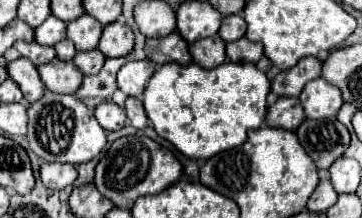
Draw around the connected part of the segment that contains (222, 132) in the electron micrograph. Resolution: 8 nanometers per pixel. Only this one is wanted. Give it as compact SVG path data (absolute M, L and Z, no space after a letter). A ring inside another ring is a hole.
M227 61L215 69L203 69L195 63L183 67L177 63L161 65L155 75L149 79L145 89L145 111L153 123L159 137L171 141L185 157L191 159L209 159L221 151L241 147L247 141L249 129L259 129L267 113L267 93L271 83L265 73L261 73L253 63L233 63Z

